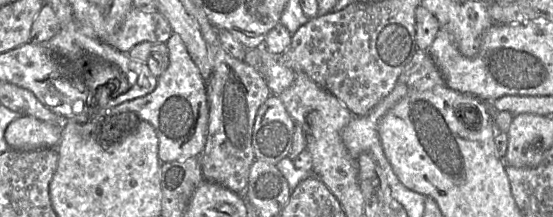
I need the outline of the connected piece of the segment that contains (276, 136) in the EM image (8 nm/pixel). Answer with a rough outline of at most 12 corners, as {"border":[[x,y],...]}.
{"border":[[278,96],[259,107],[252,130],[256,160],[288,157],[295,122]]}

